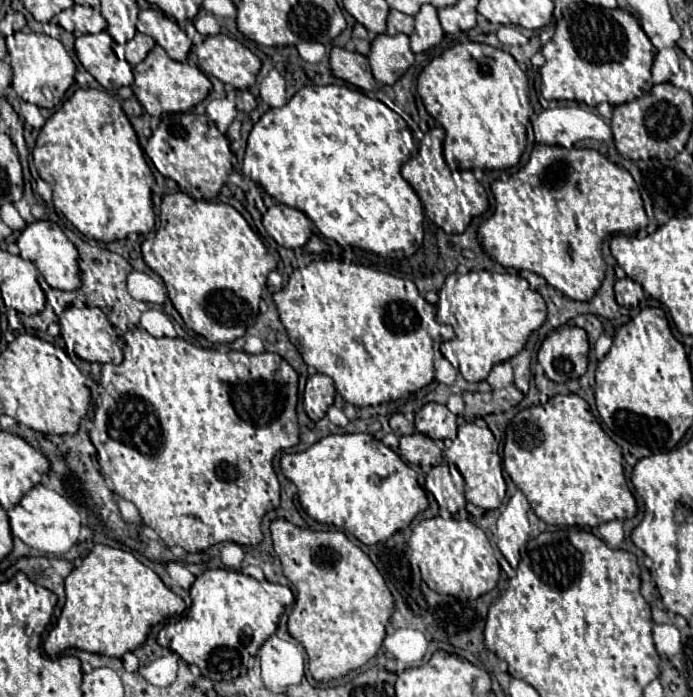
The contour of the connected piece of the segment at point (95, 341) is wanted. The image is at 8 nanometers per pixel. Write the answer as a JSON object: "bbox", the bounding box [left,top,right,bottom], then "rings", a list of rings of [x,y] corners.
{"bbox":[59,305,123,363],"rings":[[[70,305],[59,315],[59,327],[61,327],[65,351],[74,362],[77,358],[77,360],[99,361],[99,363],[121,363],[123,351],[116,343],[118,336],[101,309],[97,309],[97,307],[77,309]]]}

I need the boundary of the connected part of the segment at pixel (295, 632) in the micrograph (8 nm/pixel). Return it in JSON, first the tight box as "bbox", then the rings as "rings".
{"bbox":[271,519,393,681],"rings":[[[285,519],[271,521],[273,549],[283,565],[283,575],[295,585],[297,591],[293,609],[288,617],[287,629],[309,655],[309,671],[315,681],[331,681],[345,677],[349,671],[363,667],[373,659],[385,639],[387,623],[393,615],[393,597],[385,585],[383,575],[373,561],[351,543],[341,531],[309,531],[295,527]]]}

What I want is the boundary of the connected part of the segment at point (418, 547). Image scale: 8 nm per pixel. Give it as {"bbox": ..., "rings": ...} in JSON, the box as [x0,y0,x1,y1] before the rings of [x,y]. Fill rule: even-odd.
{"bbox":[405,517,501,599],"rings":[[[431,517],[421,521],[409,539],[405,555],[410,567],[419,567],[421,578],[429,589],[453,597],[477,599],[497,585],[501,567],[487,535],[471,521]]]}

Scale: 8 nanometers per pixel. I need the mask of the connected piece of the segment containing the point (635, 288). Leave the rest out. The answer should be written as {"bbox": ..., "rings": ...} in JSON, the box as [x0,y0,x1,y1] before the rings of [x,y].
{"bbox":[615,277,645,309],"rings":[[[629,277],[619,279],[619,281],[615,283],[615,297],[617,297],[617,303],[619,303],[619,305],[629,307],[629,309],[635,309],[635,307],[639,305],[639,301],[645,299],[641,285],[635,283],[635,281],[629,279]]]}

